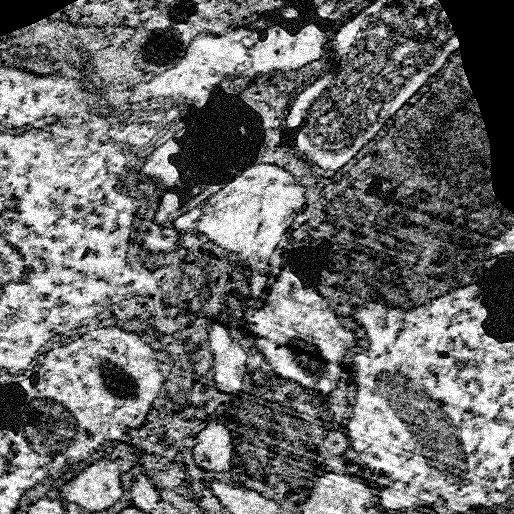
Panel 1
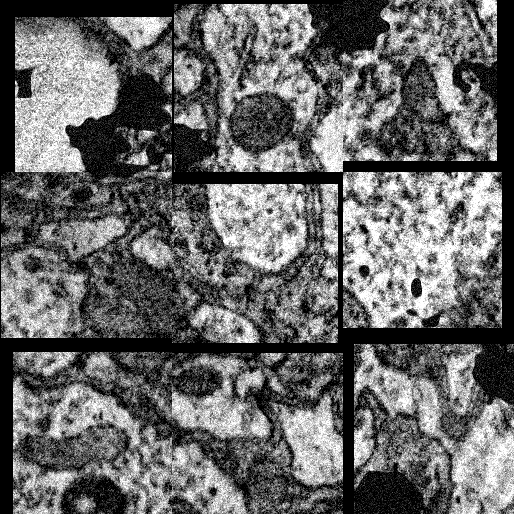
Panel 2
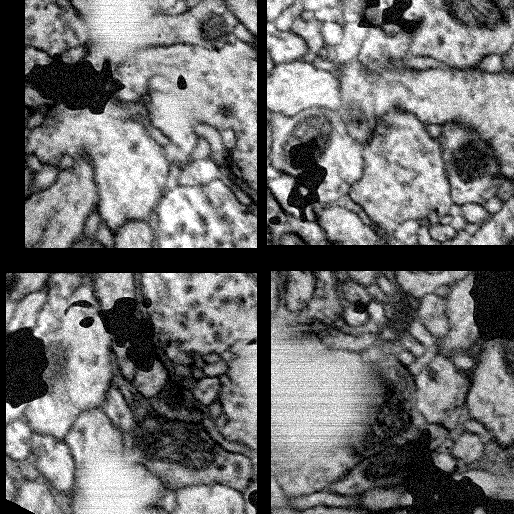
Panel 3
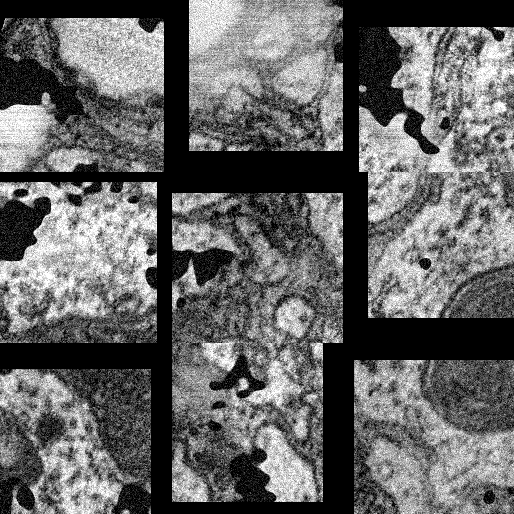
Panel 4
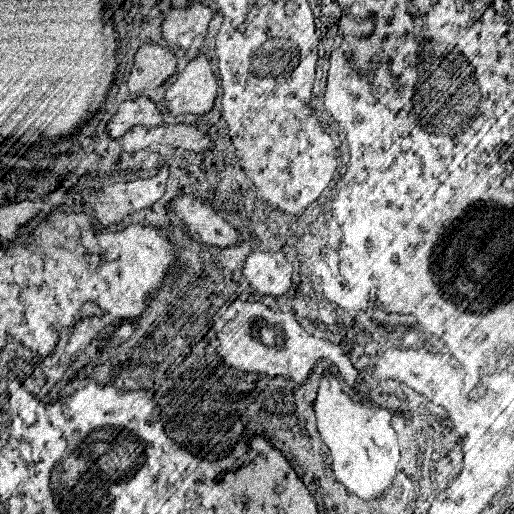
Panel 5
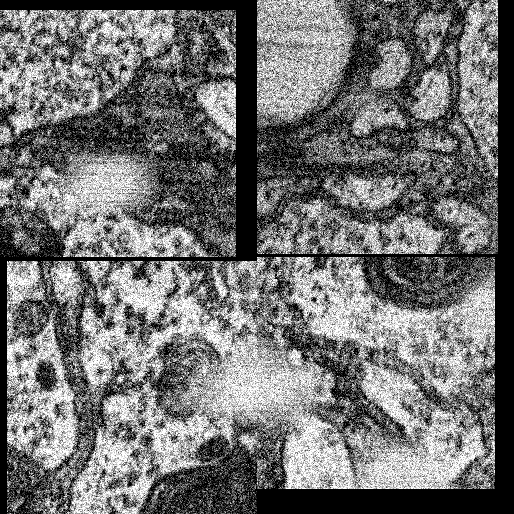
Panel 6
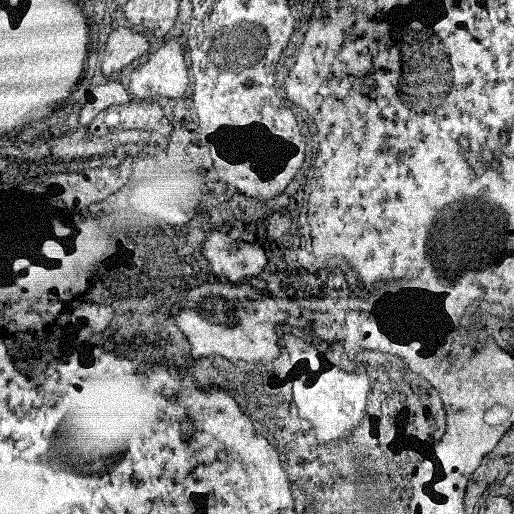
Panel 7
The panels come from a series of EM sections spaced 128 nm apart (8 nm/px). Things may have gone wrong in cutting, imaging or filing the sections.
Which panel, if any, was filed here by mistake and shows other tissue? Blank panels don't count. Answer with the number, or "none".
3

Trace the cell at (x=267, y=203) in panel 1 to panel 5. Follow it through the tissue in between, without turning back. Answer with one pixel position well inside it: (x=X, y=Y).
(x=365, y=451)

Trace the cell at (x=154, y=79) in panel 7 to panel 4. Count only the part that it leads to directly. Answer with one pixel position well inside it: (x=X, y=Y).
(x=300, y=82)

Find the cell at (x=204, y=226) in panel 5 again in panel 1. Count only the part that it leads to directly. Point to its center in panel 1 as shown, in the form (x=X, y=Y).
(x=214, y=450)

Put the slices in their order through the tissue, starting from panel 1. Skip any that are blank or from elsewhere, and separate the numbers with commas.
1, 2, 7, 5, 4, 6

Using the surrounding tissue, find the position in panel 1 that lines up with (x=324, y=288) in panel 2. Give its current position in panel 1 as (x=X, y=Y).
(x=138, y=275)

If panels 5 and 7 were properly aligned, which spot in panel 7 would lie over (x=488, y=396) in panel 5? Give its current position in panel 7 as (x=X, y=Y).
(x=469, y=380)

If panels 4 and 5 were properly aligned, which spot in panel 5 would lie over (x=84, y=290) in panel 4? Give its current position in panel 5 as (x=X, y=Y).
(x=96, y=335)

